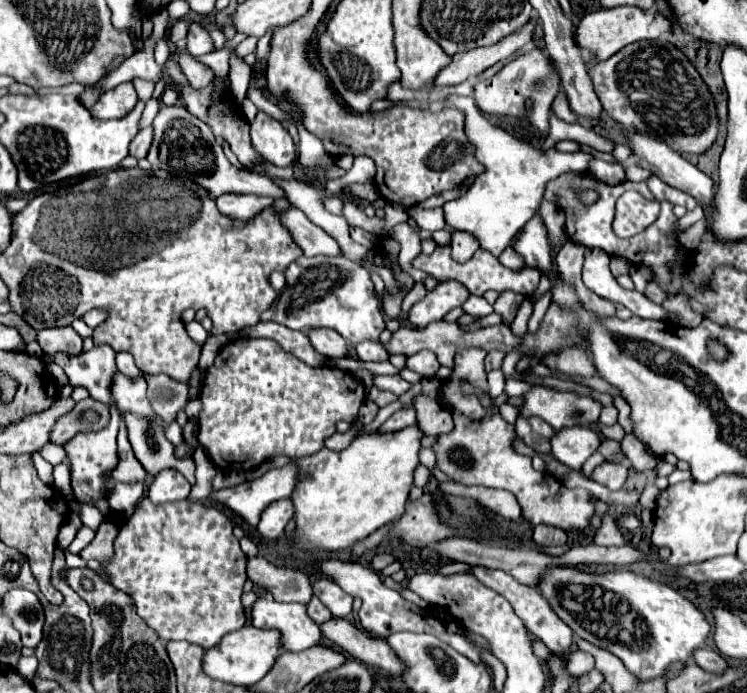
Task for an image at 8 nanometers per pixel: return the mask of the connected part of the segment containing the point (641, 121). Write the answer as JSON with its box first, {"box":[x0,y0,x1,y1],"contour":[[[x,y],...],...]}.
{"box":[589,40,717,154],"contour":[[[667,40],[635,42],[589,68],[603,110],[621,126],[665,142],[675,152],[699,154],[717,138],[717,110],[699,72]]]}

